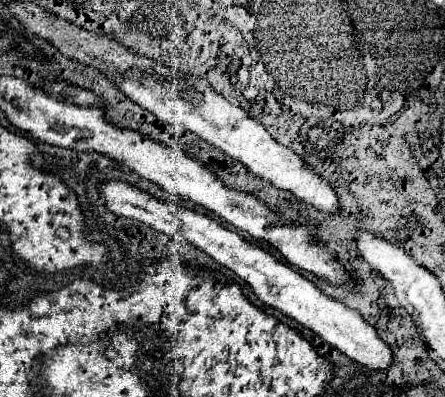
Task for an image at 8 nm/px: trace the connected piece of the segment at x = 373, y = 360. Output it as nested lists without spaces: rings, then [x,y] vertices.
[[[109,181],[109,183],[103,183],[99,191],[101,191],[101,197],[103,197],[107,209],[111,209],[113,213],[123,215],[123,217],[137,219],[137,221],[141,221],[141,223],[145,223],[145,225],[161,231],[161,233],[167,233],[167,235],[179,233],[191,245],[195,245],[197,249],[201,249],[209,257],[213,257],[219,265],[231,269],[237,277],[241,277],[253,289],[253,293],[257,295],[259,301],[263,301],[265,305],[295,319],[299,325],[311,329],[325,343],[339,349],[341,353],[351,357],[355,363],[361,363],[369,369],[387,369],[391,365],[391,359],[393,359],[391,349],[387,347],[387,343],[383,343],[377,337],[375,329],[369,323],[365,323],[363,317],[355,309],[345,307],[343,303],[323,295],[311,281],[307,281],[305,277],[295,273],[285,263],[277,261],[271,253],[267,253],[259,245],[249,243],[239,233],[225,229],[215,219],[201,215],[193,209],[187,209],[183,205],[167,205],[167,203],[163,203],[163,201],[159,201],[159,199],[127,185],[127,183]]]

